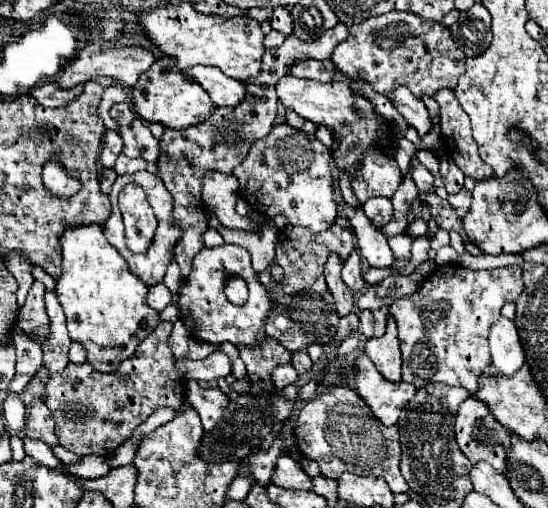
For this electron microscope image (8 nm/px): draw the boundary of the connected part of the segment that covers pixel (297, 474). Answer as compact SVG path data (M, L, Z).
M285 454L277 460L273 484L279 488L289 488L289 490L311 490L313 478L291 456Z

